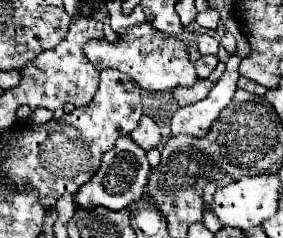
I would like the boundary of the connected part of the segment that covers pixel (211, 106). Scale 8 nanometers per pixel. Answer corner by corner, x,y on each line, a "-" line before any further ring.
231,18
231,20
225,24
225,29
237,38
237,52
229,56
229,60
227,60
227,70
223,72
223,76
219,78
219,82
211,88
211,92
209,92
209,96
207,96
205,100
199,100
199,102
189,104
189,106
181,106
181,108
173,114
173,118
171,118
171,132
173,132
173,134
203,136
203,134
211,128
211,124
217,120
219,112
231,102
231,98
233,98
233,94
235,94
235,90
237,90
237,80
239,80
239,70
237,70
237,68
239,68
239,62
251,52
251,44
249,44
249,40
243,36
236,18

